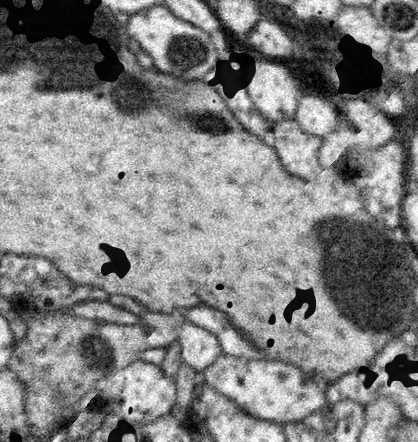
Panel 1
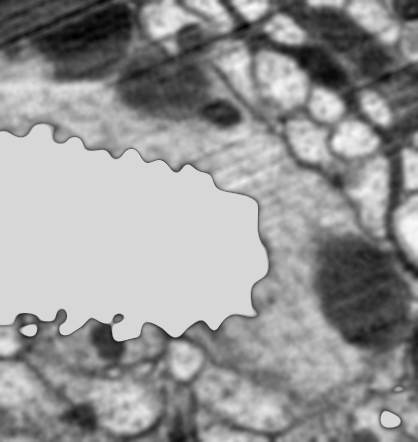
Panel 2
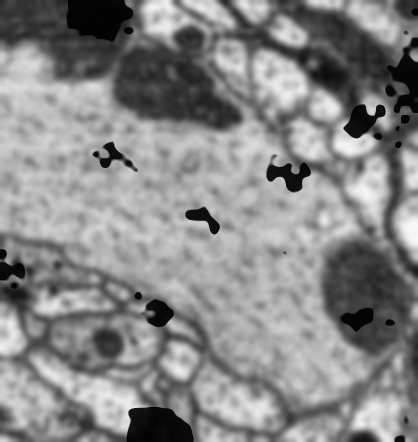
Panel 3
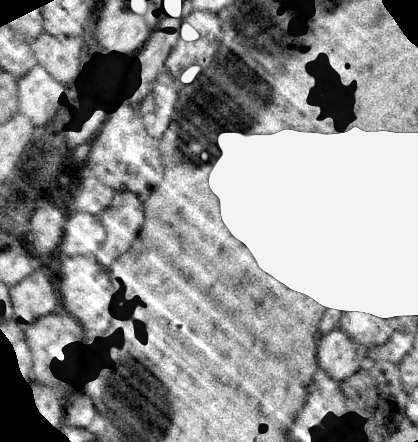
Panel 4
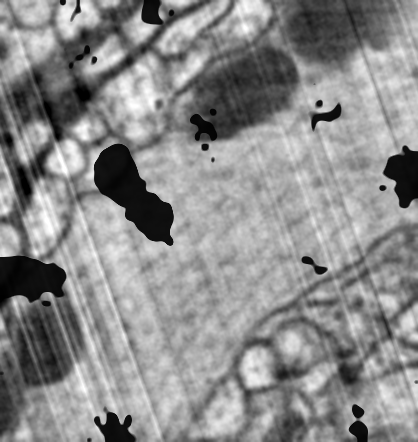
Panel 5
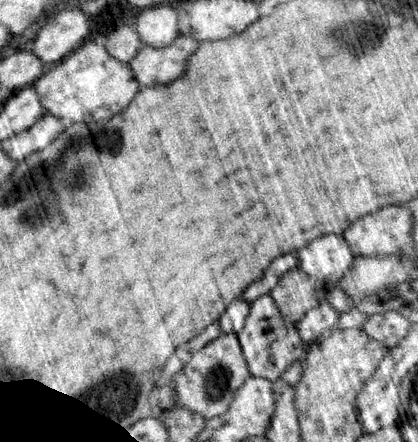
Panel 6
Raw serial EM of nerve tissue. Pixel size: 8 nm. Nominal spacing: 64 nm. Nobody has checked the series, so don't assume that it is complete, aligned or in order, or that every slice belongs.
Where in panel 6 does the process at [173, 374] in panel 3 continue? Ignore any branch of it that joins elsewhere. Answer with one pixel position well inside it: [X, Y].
[327, 259]

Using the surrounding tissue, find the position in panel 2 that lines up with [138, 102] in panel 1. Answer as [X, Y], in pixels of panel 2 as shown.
[149, 91]

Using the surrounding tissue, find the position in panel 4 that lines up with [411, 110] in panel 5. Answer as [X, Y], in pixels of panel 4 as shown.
[386, 58]

